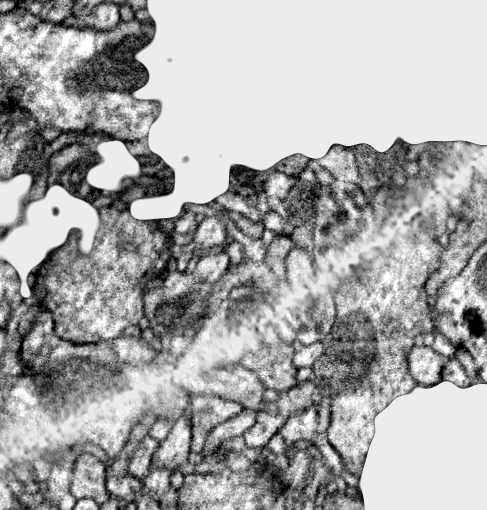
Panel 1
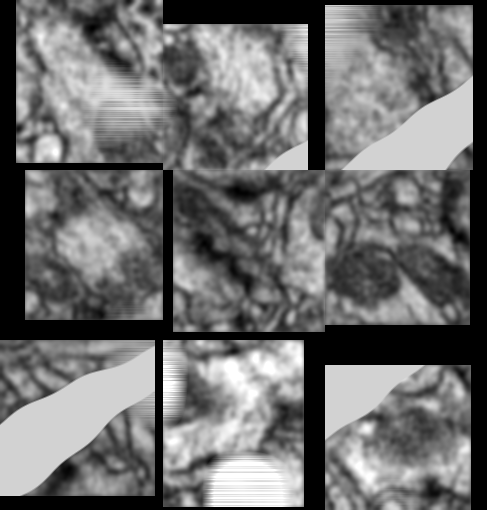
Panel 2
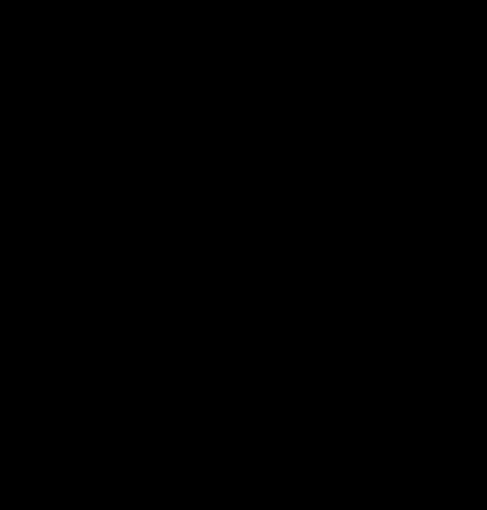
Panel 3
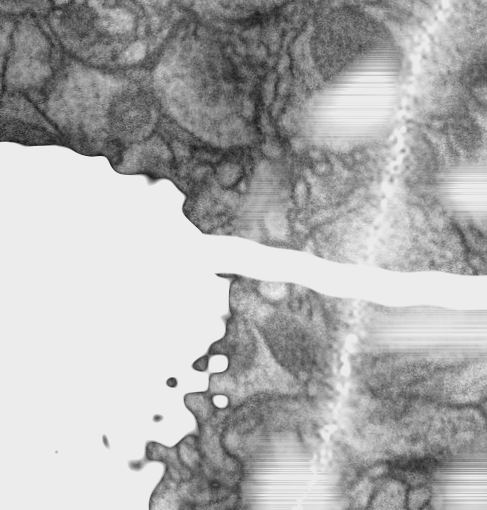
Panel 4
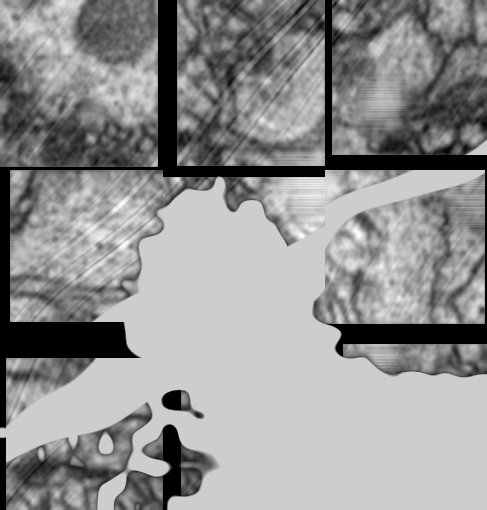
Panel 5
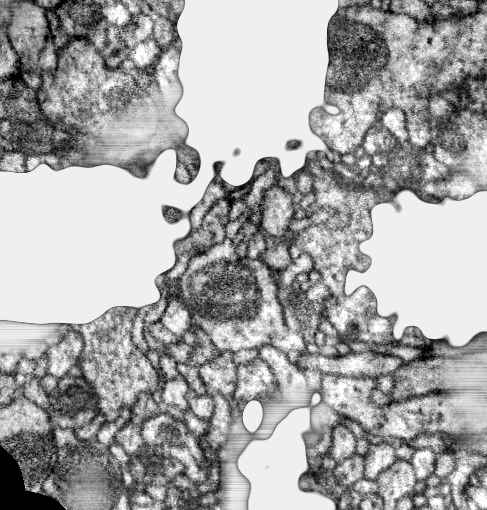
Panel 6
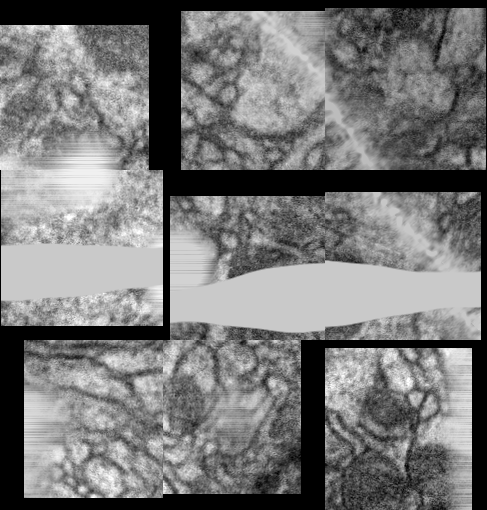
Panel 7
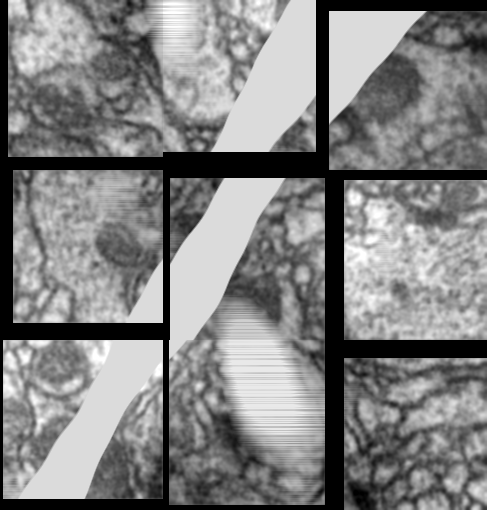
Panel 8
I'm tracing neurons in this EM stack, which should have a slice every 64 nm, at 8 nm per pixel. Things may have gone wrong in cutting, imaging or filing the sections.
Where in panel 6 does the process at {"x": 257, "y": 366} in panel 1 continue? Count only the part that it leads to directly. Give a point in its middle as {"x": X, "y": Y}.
{"x": 204, "y": 352}

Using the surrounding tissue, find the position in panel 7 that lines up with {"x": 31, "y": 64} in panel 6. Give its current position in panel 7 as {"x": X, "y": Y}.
{"x": 461, "y": 67}

